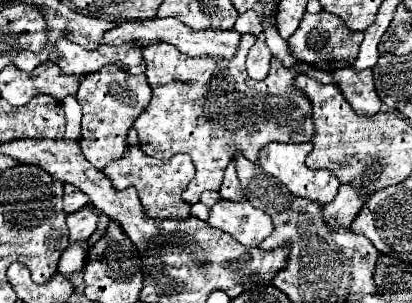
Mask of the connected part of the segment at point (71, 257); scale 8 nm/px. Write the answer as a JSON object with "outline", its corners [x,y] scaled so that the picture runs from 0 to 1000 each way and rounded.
{"outline":[[[182,795],[182,802],[172,802],[153,828],[153,848],[143,855],[143,901],[167,921],[172,901],[197,894],[201,875],[206,875],[206,842],[211,842],[211,795]]]}

